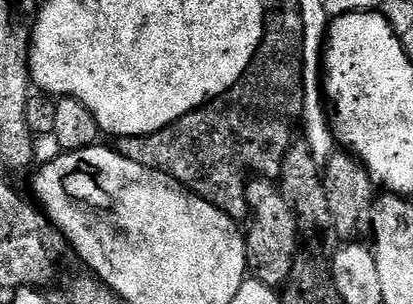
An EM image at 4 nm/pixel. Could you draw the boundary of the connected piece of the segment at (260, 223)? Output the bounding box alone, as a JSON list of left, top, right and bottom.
[244,177,299,288]

